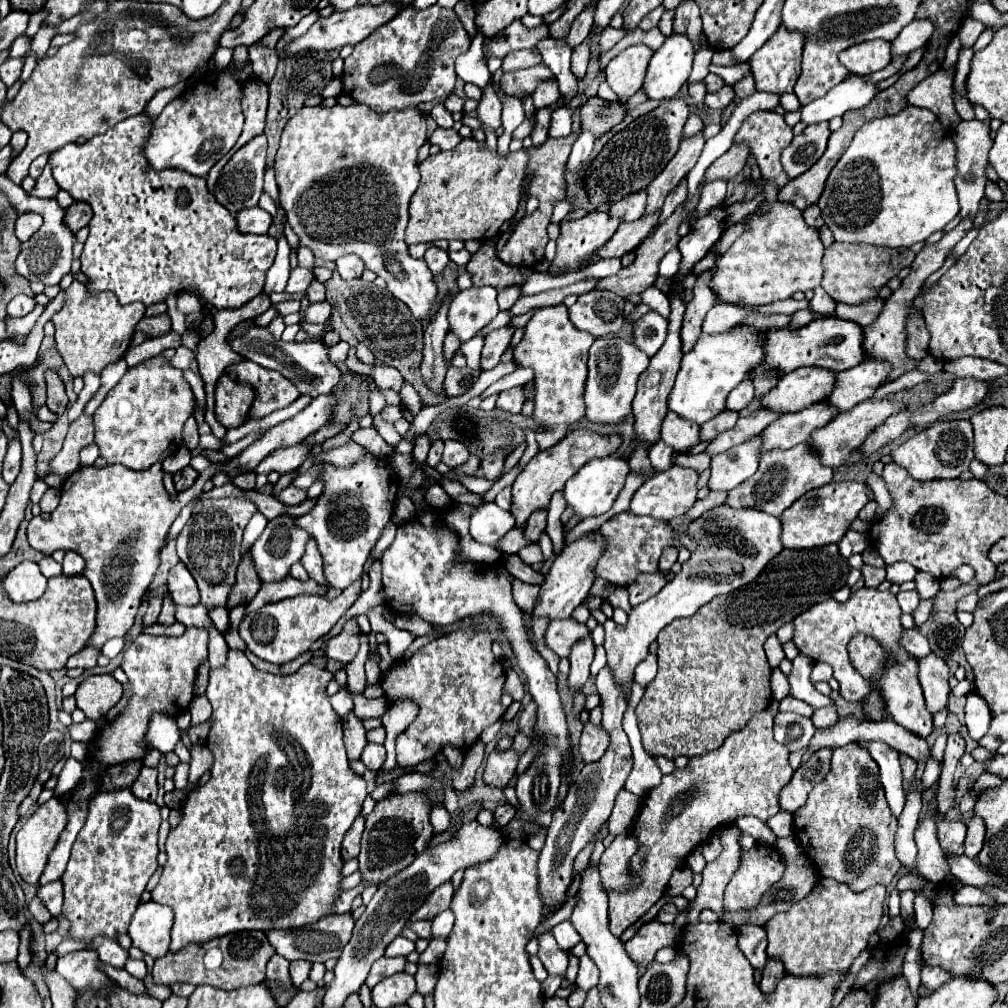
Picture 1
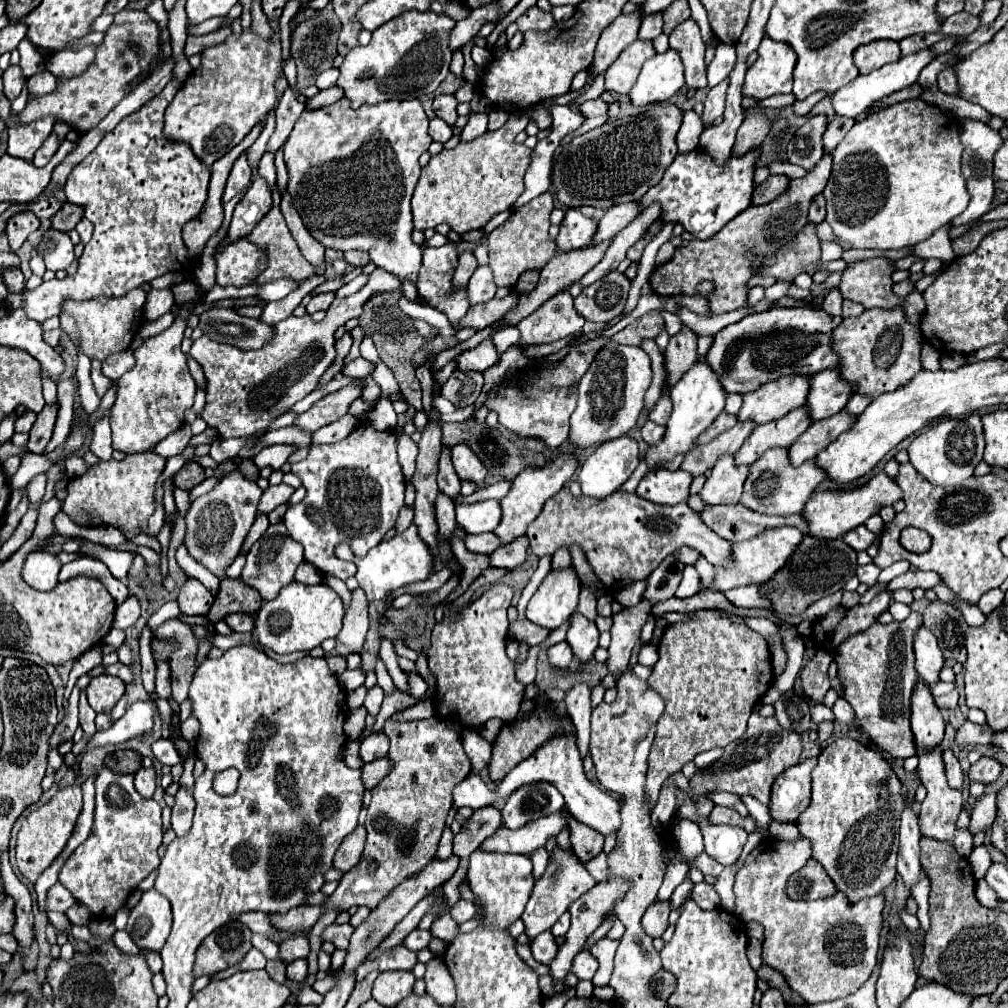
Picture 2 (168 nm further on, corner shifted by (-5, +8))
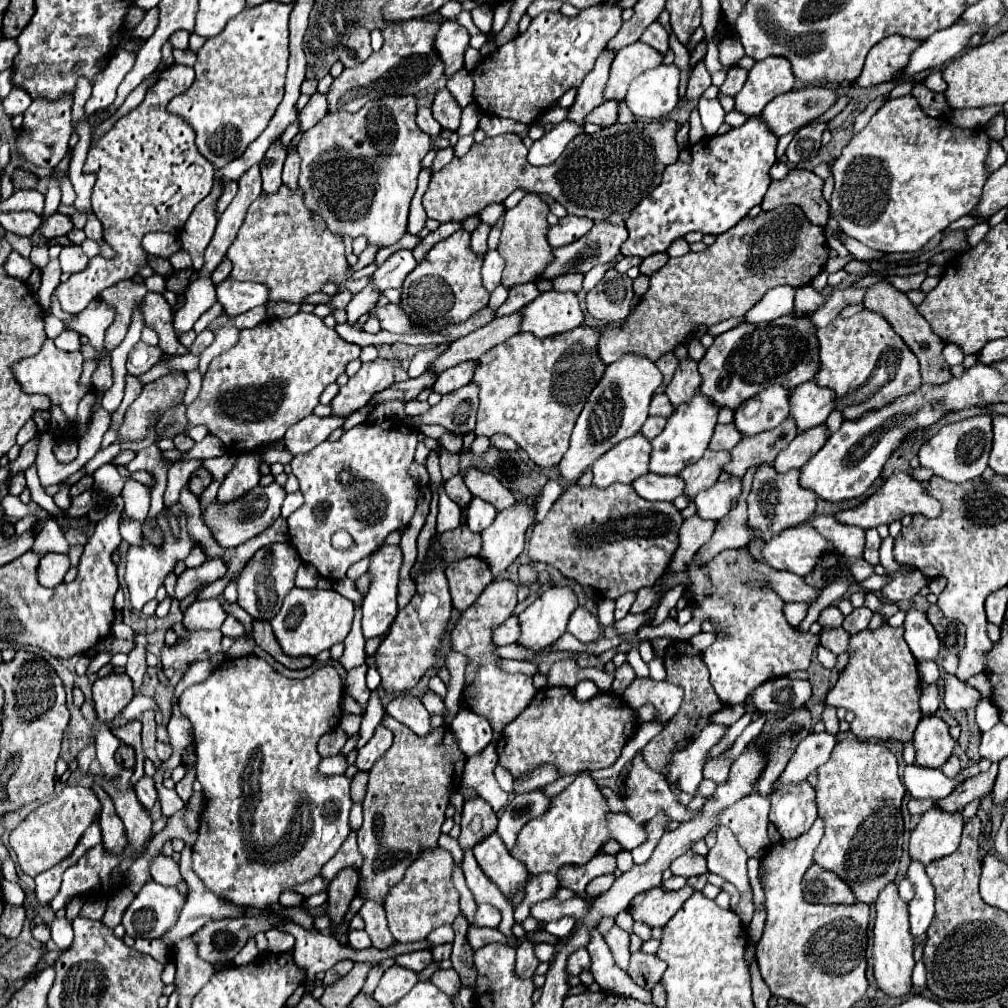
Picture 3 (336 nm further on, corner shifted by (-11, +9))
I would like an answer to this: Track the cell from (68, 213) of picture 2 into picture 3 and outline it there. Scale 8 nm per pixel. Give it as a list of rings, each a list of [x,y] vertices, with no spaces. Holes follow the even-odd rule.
[[[55,213],[49,217],[49,221],[45,221],[37,231],[35,235],[31,237],[33,243],[37,243],[37,239],[43,235],[47,241],[53,239],[53,237],[61,237],[61,235],[67,235],[69,231],[73,229],[73,221],[69,215],[63,215],[63,213]]]

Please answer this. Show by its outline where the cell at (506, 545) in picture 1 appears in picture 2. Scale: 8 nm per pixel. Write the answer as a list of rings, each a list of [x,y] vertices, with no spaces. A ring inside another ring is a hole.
[[[493,532],[467,534],[465,546],[469,552],[475,552],[475,554],[491,554],[495,548],[499,548],[499,542],[497,542],[497,536]]]

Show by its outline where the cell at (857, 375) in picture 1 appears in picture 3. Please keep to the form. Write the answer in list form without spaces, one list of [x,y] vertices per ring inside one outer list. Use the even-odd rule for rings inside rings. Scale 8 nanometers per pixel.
[[[813,379],[791,391],[791,417],[795,419],[799,433],[825,423],[833,405],[835,395],[831,389],[815,385]]]

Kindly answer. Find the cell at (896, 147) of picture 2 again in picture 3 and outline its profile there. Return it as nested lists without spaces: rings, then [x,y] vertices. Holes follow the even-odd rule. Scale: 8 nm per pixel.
[[[913,95],[889,99],[837,157],[833,165],[835,189],[831,197],[831,215],[845,235],[871,249],[885,253],[915,253],[933,235],[977,207],[987,179],[987,147],[989,137],[985,129],[961,129],[951,125],[945,117],[929,117]]]

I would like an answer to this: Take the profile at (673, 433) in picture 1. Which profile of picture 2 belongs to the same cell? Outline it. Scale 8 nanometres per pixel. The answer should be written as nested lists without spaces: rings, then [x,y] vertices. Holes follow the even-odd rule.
[[[661,396],[657,400],[657,404],[653,406],[653,410],[649,414],[649,420],[653,420],[653,422],[663,426],[669,420],[669,414],[671,414],[671,398],[669,396]]]

